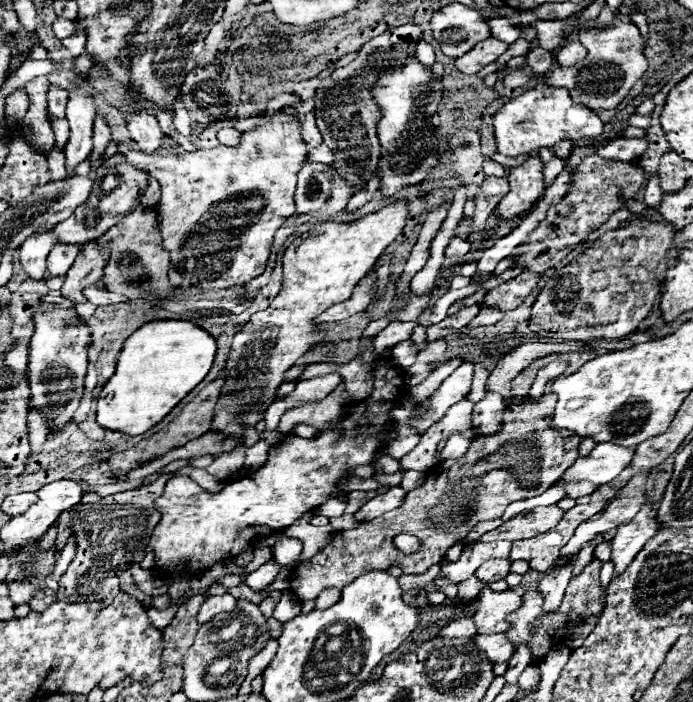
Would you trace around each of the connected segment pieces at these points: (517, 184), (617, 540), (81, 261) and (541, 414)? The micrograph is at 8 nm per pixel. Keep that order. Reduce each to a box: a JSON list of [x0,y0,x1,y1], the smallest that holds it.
[[496,156,544,220],[612,502,658,578],[62,240,108,300],[290,394,582,600]]

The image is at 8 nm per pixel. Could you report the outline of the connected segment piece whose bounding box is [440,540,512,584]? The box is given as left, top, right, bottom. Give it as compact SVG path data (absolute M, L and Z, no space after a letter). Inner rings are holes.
M496 540L496 542L476 542L464 548L458 562L444 562L440 564L440 570L444 576L448 576L454 584L468 580L474 576L474 572L492 558L508 558L510 556L512 542L510 540Z

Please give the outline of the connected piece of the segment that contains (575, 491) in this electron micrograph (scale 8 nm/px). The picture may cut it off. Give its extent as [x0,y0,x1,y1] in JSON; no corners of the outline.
[566,482,598,498]

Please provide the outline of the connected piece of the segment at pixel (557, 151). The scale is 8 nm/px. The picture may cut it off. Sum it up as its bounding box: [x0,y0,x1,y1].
[550,140,574,162]

